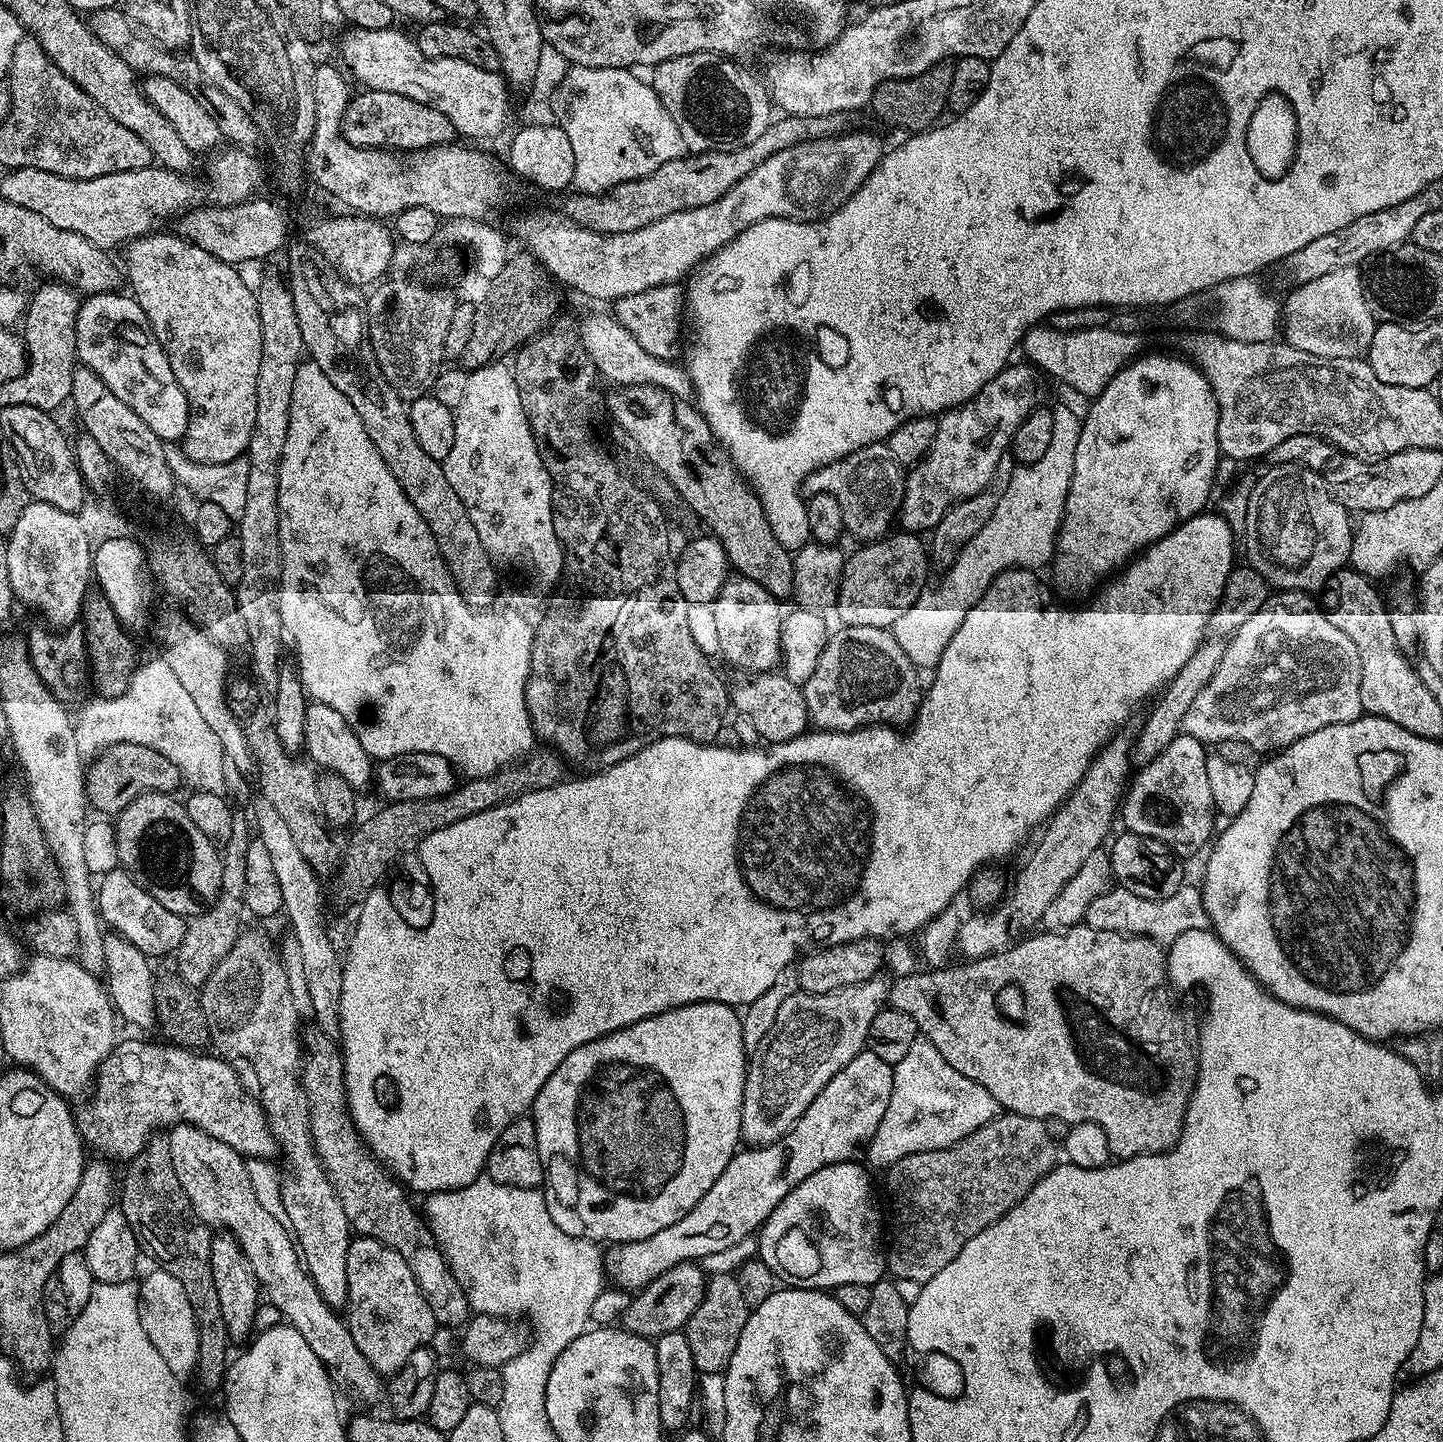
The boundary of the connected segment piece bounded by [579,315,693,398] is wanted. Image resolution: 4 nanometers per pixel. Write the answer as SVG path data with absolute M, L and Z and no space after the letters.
M611 315L592 316L585 324L579 325L579 330L582 346L586 350L586 354L590 354L597 373L603 379L605 376L608 380L614 380L614 384L618 386L626 384L658 386L677 398L688 398L693 395L692 379L681 365L679 368L679 363L654 358L654 354L646 354L646 350L642 350L642 346L638 346L634 334L630 334Z

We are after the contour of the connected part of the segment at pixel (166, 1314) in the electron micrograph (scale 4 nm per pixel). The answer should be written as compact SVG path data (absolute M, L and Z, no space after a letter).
M161 1267L155 1271L138 1284L142 1326L172 1373L181 1378L191 1377L198 1362L198 1326L194 1310L190 1307L190 1298L186 1298L186 1290L182 1290L182 1282L178 1282L174 1274Z

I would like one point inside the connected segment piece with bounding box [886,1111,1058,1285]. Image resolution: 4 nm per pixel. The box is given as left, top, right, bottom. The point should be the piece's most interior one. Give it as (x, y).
(943, 1197)

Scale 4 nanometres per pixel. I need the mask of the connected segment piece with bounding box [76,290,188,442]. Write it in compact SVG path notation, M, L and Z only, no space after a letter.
M116 290L97 292L81 303L80 313L76 315L76 354L79 363L94 370L94 374L98 374L98 378L102 378L102 382L106 382L106 386L110 386L110 390L118 394L118 398L122 398L122 402L126 402L126 406L130 406L130 410L134 410L134 414L138 414L138 418L142 418L142 422L146 422L146 426L150 426L160 440L181 441L188 425L186 394L182 386L178 386L178 378L174 378L174 370L170 370L170 362L158 338L154 338L154 330L142 306L131 295L120 294Z

